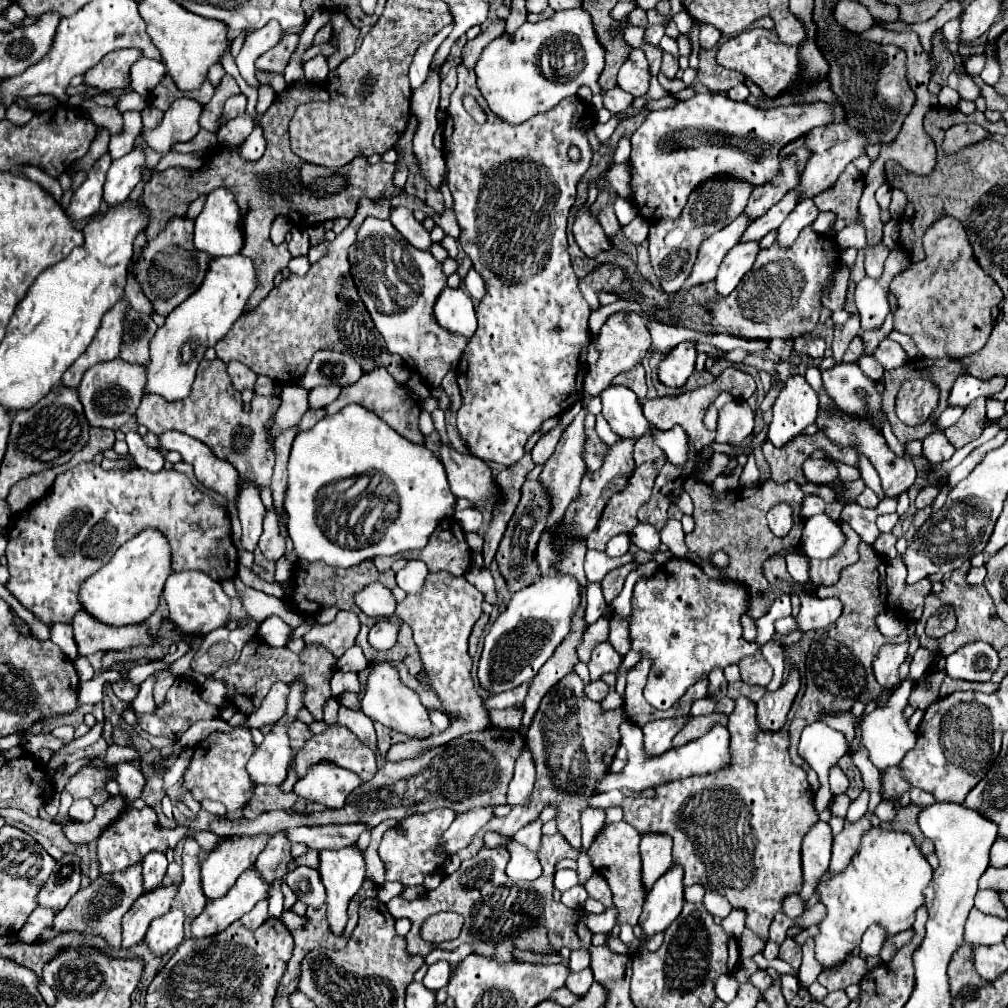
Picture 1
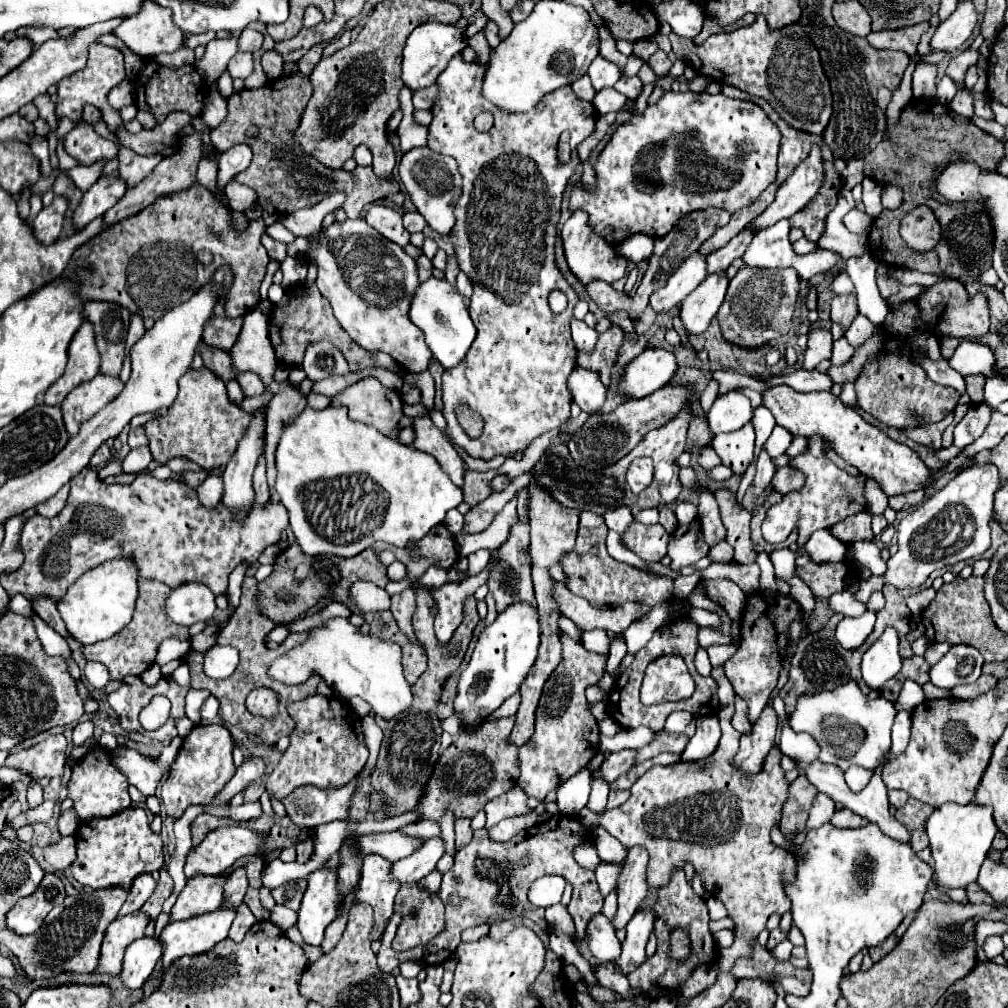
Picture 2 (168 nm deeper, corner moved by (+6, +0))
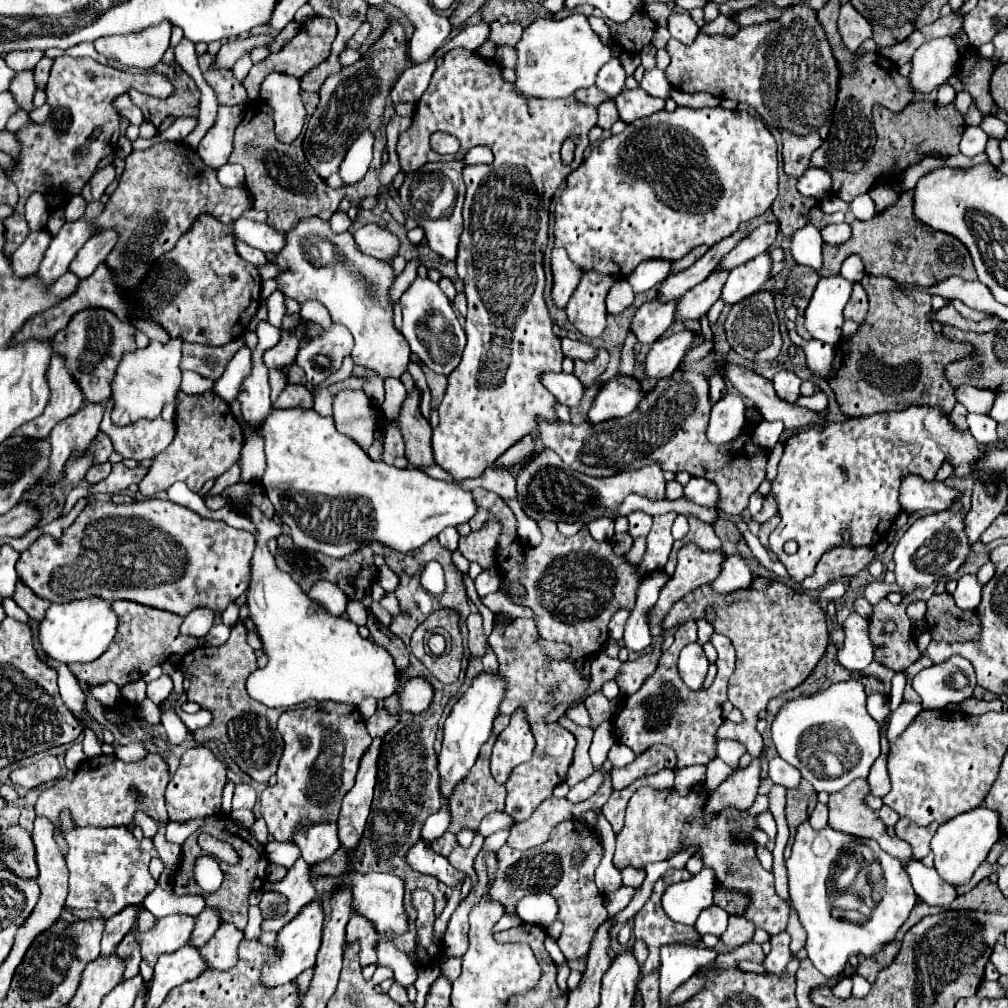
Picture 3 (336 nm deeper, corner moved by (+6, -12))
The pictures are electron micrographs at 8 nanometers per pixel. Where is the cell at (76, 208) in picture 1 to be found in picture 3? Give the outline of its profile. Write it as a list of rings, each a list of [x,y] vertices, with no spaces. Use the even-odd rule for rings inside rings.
[[[48,228],[30,232],[26,236],[26,240],[20,244],[20,248],[12,254],[12,268],[14,268],[16,276],[36,274],[50,242],[52,242],[52,234]]]

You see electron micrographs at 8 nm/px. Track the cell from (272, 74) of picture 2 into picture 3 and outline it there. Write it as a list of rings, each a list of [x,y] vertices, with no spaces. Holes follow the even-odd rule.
[[[268,74],[262,82],[260,96],[274,110],[276,138],[286,144],[294,142],[306,118],[306,110],[300,100],[298,78],[288,74]]]

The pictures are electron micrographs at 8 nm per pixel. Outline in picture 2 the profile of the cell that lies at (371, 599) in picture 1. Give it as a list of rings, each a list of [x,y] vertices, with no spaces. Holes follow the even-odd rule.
[[[356,582],[350,588],[350,596],[352,600],[364,610],[364,612],[372,612],[372,610],[388,610],[390,608],[390,596],[386,594],[386,590],[378,588],[372,582]]]

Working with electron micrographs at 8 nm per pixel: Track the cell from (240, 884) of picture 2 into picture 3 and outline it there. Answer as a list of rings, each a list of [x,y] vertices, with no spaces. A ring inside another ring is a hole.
[[[206,906],[202,910],[202,914],[196,918],[196,932],[192,932],[192,944],[196,946],[204,946],[220,928],[222,920],[220,920],[220,910],[218,908],[210,908]]]

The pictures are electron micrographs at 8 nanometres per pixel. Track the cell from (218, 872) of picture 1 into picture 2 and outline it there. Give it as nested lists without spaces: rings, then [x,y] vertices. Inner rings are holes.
[[[194,876],[188,880],[184,890],[178,894],[176,904],[170,910],[168,922],[188,920],[192,916],[208,914],[222,904],[222,886],[226,878],[222,876]]]

